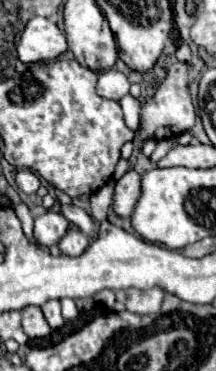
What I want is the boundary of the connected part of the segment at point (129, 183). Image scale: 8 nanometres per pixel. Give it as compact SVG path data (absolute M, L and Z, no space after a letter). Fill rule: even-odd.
M130 169L124 177L116 181L114 197L112 197L114 213L118 217L130 217L138 197L140 197L140 175L134 169Z

